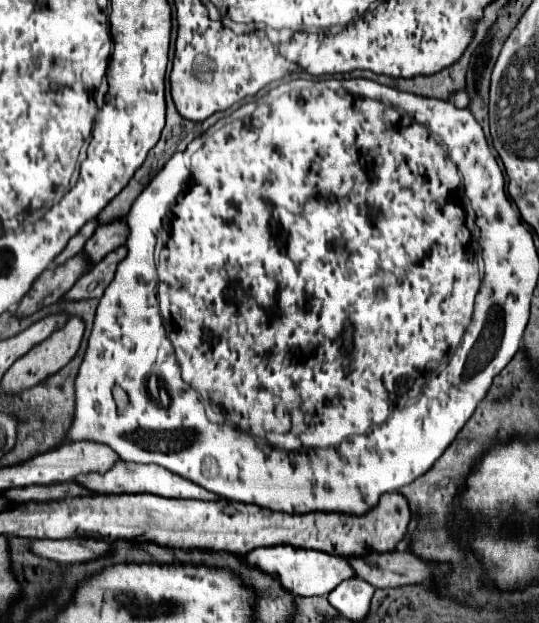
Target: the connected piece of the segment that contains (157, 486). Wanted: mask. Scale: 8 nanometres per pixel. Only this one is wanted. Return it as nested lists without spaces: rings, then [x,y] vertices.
[[[116,463],[106,475],[98,475],[98,473],[92,473],[92,475],[80,475],[78,477],[78,483],[84,485],[86,489],[90,491],[96,491],[96,493],[152,493],[152,495],[160,495],[160,497],[168,497],[168,499],[204,499],[204,501],[212,501],[212,499],[220,499],[218,495],[198,487],[196,483],[188,481],[188,479],[182,479],[174,473],[170,473],[168,469],[164,467],[158,467],[158,465],[138,465],[138,463]]]

